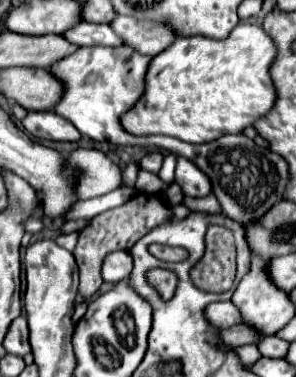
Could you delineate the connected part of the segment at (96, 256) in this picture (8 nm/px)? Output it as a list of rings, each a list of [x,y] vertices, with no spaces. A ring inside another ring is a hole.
[[[136,193],[122,207],[110,209],[106,213],[100,213],[98,217],[94,217],[92,223],[80,233],[78,245],[74,249],[74,259],[76,259],[78,269],[80,269],[78,293],[84,299],[90,299],[100,289],[100,285],[104,283],[104,279],[102,279],[102,261],[108,253],[132,249],[132,245],[140,237],[144,237],[144,233],[152,231],[152,227],[156,227],[156,225],[164,225],[164,221],[170,221],[170,219],[172,219],[172,211],[162,201],[162,197],[158,193],[148,193],[148,195],[146,193]]]

